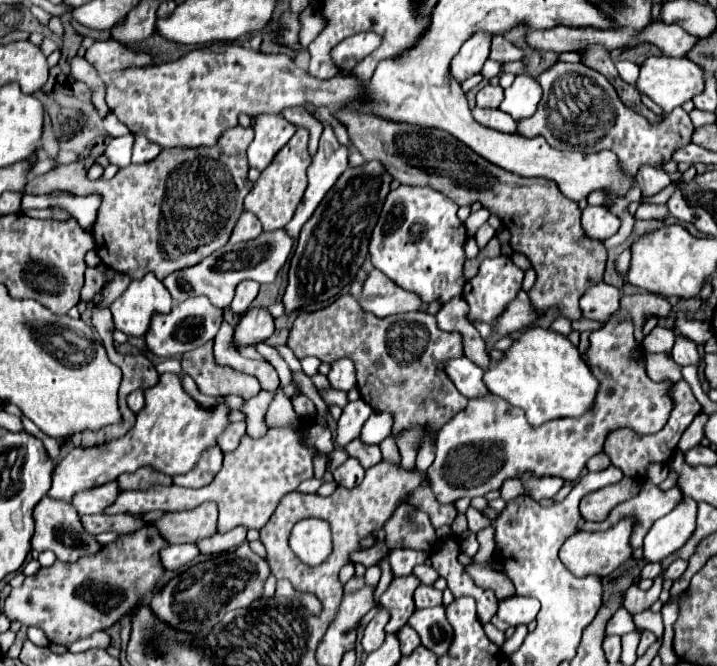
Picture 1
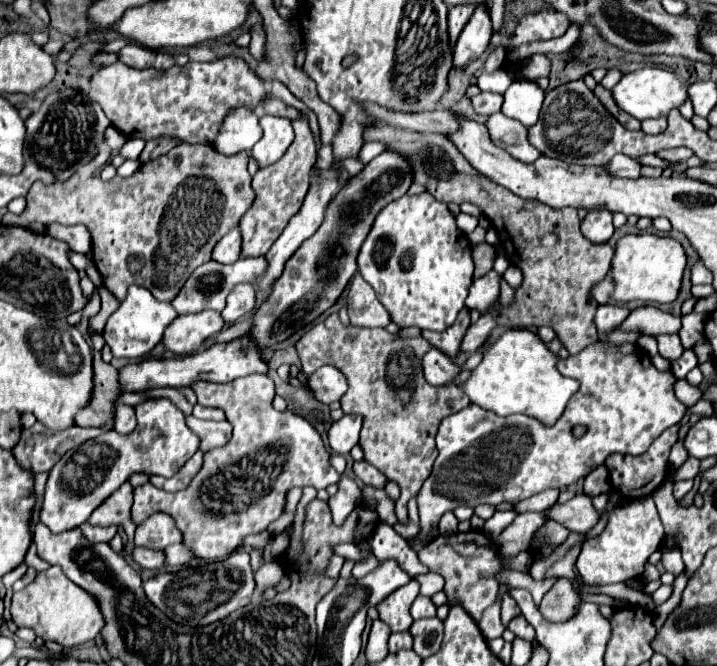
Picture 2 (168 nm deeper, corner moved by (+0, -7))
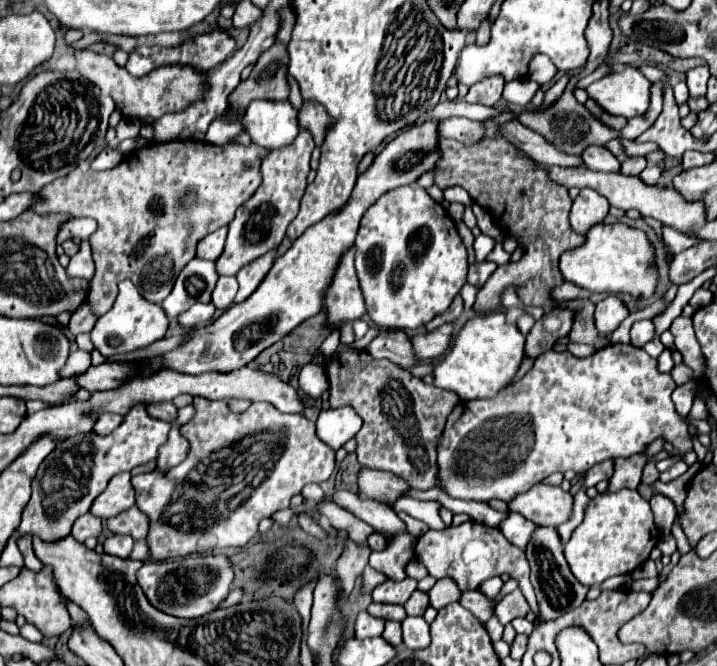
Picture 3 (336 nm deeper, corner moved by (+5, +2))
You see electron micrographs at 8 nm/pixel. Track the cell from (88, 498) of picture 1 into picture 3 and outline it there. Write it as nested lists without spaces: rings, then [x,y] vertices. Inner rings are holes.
[[[129,473],[115,475],[107,489],[93,501],[91,513],[99,519],[109,519],[111,515],[119,515],[119,511],[127,511],[127,507],[135,505],[135,491],[129,483]]]

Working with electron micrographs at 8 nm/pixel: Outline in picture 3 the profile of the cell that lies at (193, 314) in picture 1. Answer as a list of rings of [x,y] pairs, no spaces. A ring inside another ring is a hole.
[[[195,303],[189,311],[185,311],[183,315],[177,317],[177,323],[181,327],[195,329],[195,327],[205,325],[207,321],[211,321],[213,313],[215,313],[215,305],[213,303]]]

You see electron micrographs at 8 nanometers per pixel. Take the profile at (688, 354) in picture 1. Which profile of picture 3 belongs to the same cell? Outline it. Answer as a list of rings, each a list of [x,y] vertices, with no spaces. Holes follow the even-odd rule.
[[[643,319],[643,321],[633,323],[633,327],[631,327],[631,343],[635,347],[643,347],[653,337],[655,337],[655,327],[653,327],[653,323],[649,319]]]

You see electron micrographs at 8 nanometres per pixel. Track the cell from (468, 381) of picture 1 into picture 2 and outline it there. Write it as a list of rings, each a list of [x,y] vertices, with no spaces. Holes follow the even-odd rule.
[[[430,348],[424,354],[422,368],[424,368],[424,378],[432,386],[444,386],[450,380],[454,380],[454,376],[460,374],[460,368],[446,354],[438,352],[436,348]]]

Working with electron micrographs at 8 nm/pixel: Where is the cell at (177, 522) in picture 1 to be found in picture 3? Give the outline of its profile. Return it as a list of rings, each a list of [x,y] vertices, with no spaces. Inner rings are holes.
[[[131,507],[125,513],[111,517],[107,521],[107,527],[119,535],[131,535],[135,541],[145,539],[147,531],[149,531],[147,515],[143,515],[143,511],[139,511],[139,507]]]

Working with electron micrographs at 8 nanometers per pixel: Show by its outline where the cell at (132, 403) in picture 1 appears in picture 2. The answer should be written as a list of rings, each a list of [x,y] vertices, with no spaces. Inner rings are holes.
[[[118,406],[116,408],[116,424],[114,430],[118,434],[130,434],[136,428],[136,414],[132,406]]]

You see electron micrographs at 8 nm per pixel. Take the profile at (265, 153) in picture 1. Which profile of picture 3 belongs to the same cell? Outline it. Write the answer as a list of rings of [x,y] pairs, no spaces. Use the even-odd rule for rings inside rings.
[[[257,99],[243,119],[253,143],[263,149],[279,149],[297,137],[297,111],[289,101]]]

